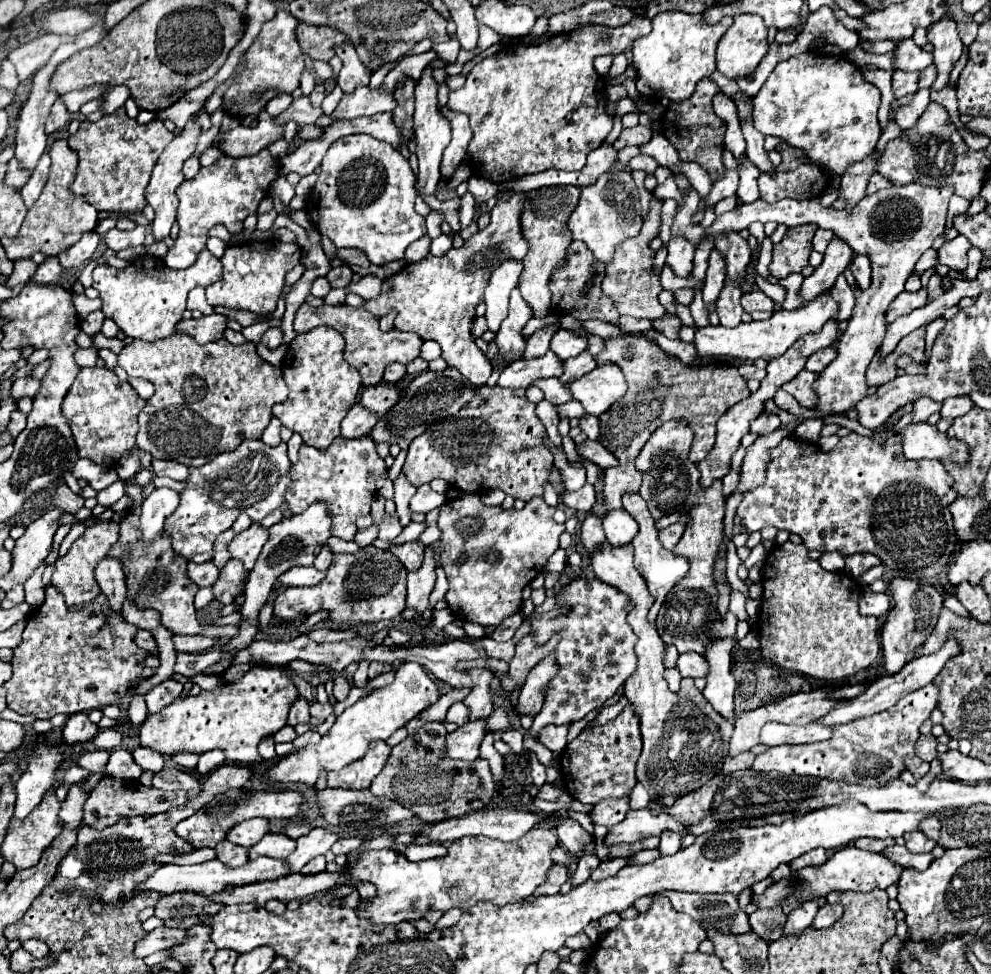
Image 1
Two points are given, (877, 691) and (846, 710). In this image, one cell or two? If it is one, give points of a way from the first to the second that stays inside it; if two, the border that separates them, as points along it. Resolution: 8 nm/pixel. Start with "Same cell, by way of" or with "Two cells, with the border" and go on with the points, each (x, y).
Same cell, by way of (861, 700)

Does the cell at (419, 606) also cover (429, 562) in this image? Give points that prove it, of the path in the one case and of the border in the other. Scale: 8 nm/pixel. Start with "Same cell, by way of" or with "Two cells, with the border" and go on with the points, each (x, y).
Same cell, by way of (425, 584)

